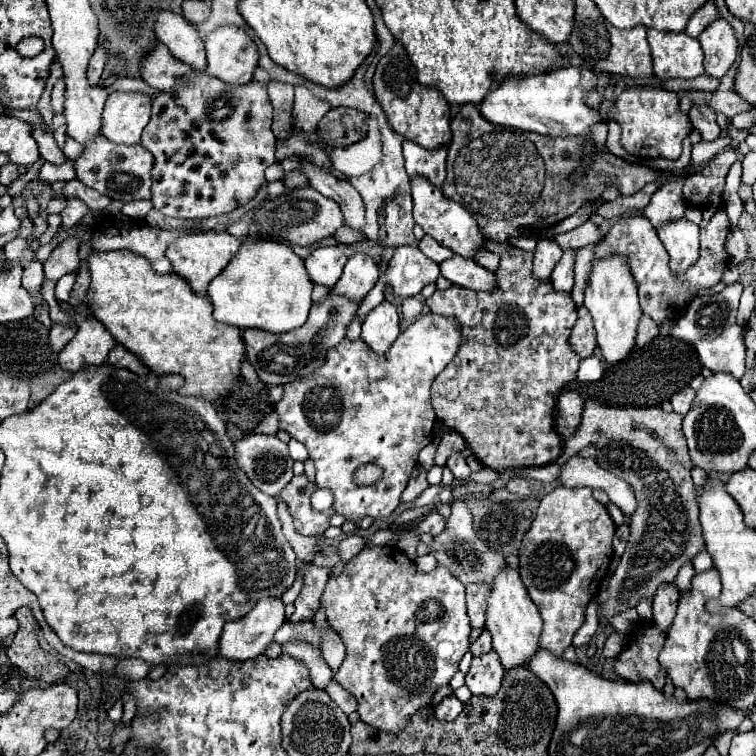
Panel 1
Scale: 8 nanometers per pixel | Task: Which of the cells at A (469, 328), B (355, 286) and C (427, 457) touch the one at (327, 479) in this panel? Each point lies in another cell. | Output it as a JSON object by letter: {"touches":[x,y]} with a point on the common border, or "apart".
{"A":{"touches":[448,362]},"B":"apart","C":{"touches":[421,449]}}

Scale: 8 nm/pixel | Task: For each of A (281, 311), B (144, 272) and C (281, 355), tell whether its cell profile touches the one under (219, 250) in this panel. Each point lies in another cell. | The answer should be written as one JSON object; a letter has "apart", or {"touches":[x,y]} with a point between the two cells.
{"A":{"touches":[224,268]},"B":{"touches":[189,284]},"C":"apart"}

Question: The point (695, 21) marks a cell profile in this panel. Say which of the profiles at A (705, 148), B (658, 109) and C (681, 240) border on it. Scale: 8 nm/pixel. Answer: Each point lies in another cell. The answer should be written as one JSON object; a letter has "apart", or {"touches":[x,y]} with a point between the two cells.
{"A":"apart","B":"apart","C":"apart"}

